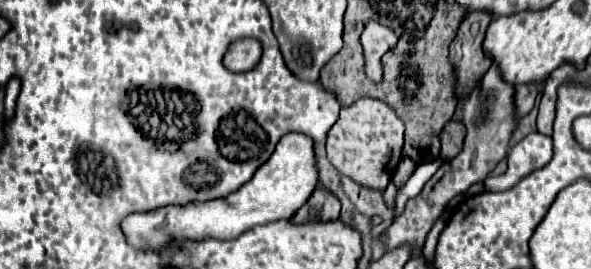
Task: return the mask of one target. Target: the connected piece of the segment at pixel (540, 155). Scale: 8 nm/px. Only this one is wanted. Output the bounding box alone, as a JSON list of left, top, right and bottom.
[484,133,552,191]

